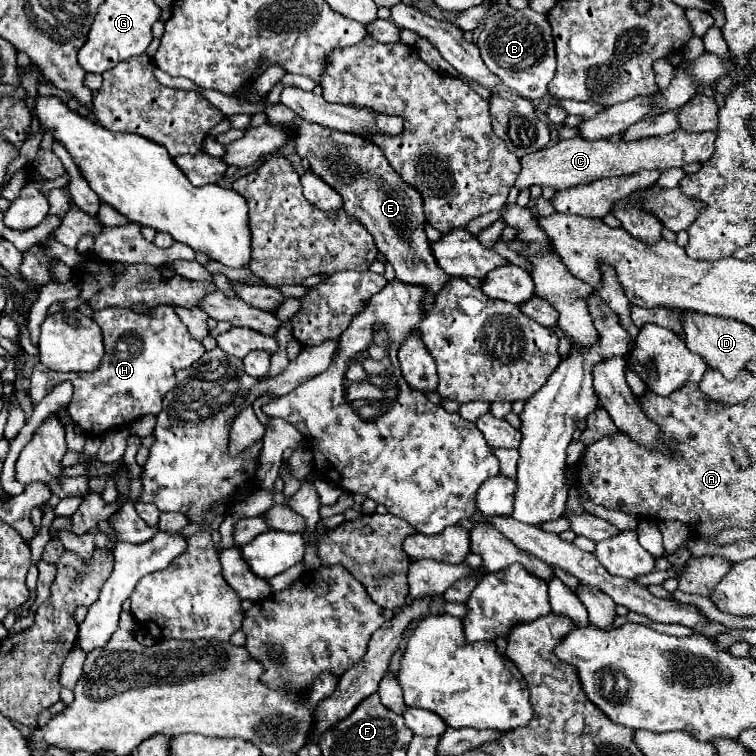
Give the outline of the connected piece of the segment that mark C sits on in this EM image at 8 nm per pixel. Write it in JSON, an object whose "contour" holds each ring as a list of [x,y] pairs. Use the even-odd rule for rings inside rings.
{"contour":[[[677,130],[661,138],[643,138],[643,140],[559,140],[555,146],[527,154],[521,158],[523,170],[517,176],[515,186],[525,190],[533,184],[551,186],[555,190],[571,188],[577,184],[589,184],[593,180],[609,178],[609,176],[623,176],[635,174],[641,170],[669,170],[669,168],[683,168],[693,162],[705,162],[715,152],[715,132],[699,132],[691,134],[687,130]]]}

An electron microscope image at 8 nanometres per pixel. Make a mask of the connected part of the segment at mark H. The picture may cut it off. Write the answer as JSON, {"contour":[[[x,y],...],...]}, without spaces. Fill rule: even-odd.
{"contour":[[[161,304],[151,312],[135,312],[131,308],[103,308],[93,312],[93,320],[101,326],[105,338],[103,364],[95,372],[51,372],[45,364],[37,364],[31,376],[31,400],[39,404],[63,380],[73,382],[73,398],[67,406],[71,418],[87,434],[103,434],[115,426],[129,426],[145,414],[159,414],[163,396],[173,388],[175,370],[189,368],[203,356],[201,342],[193,340],[187,326],[179,320],[171,306]]]}

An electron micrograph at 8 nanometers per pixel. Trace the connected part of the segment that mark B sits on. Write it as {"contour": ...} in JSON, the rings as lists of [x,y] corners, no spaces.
{"contour":[[[511,6],[495,10],[485,20],[477,46],[487,68],[513,92],[529,100],[541,100],[547,94],[547,84],[555,74],[555,44],[551,26],[543,14],[531,8],[515,10]]]}

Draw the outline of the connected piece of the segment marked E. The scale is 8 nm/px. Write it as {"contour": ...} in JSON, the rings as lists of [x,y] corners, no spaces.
{"contour":[[[281,103],[267,106],[265,110],[267,118],[271,124],[295,124],[299,128],[295,142],[297,142],[297,154],[301,158],[307,158],[311,164],[311,172],[315,172],[317,176],[323,178],[323,182],[327,182],[335,192],[339,192],[339,196],[343,198],[343,208],[347,214],[355,216],[365,228],[367,232],[375,238],[375,244],[379,248],[381,254],[385,254],[387,262],[395,268],[397,280],[405,282],[405,284],[419,284],[425,286],[429,294],[435,294],[437,290],[441,290],[441,286],[449,280],[449,276],[439,268],[433,252],[431,252],[431,242],[425,234],[425,210],[423,210],[423,200],[419,196],[417,188],[411,188],[411,184],[403,184],[403,178],[391,168],[391,164],[387,164],[387,158],[383,156],[383,150],[373,144],[373,140],[367,140],[363,136],[355,136],[355,134],[345,134],[345,132],[337,132],[331,128],[323,128],[319,124],[301,120],[299,116],[295,116],[293,112]]]}

